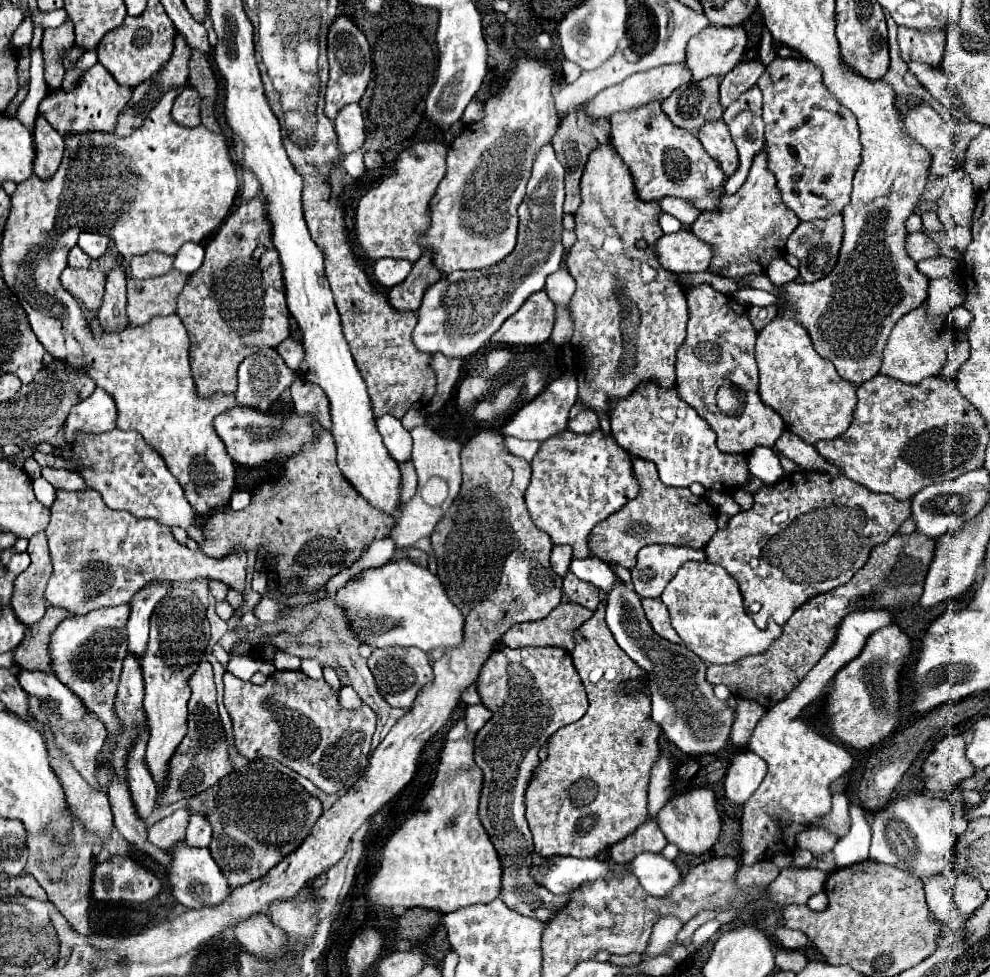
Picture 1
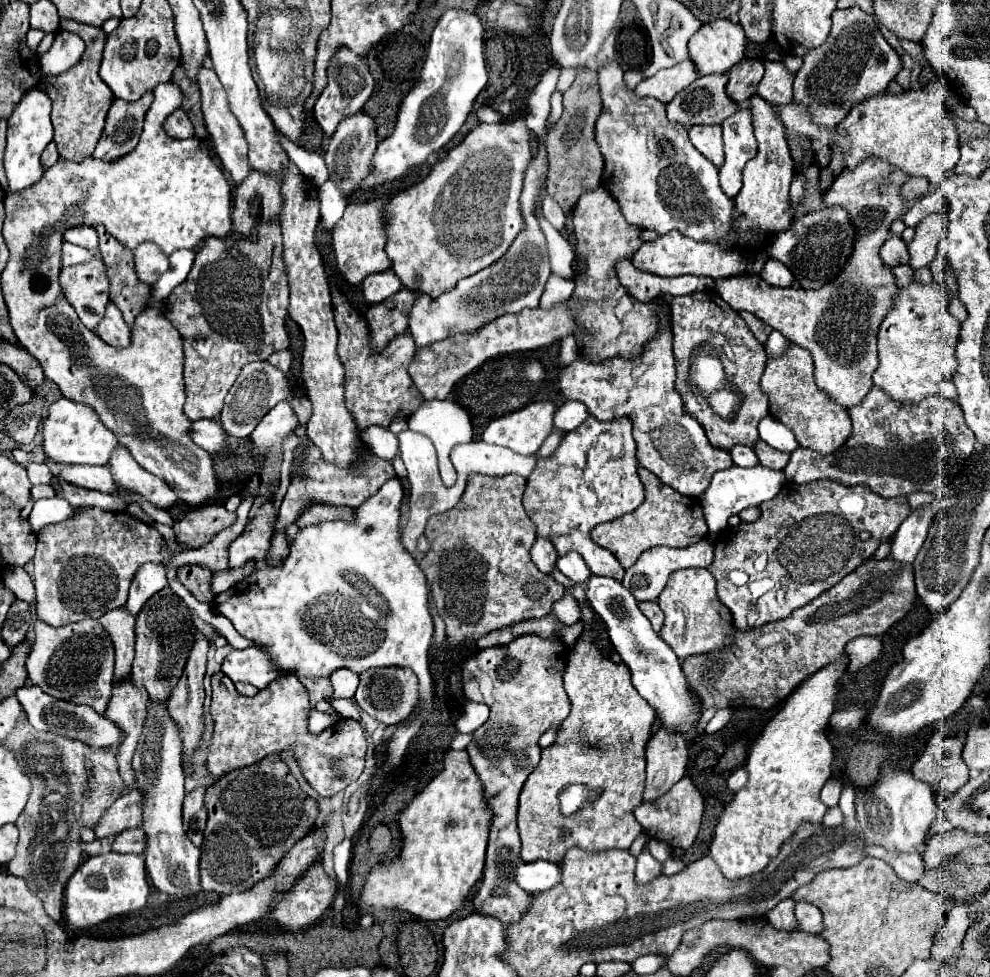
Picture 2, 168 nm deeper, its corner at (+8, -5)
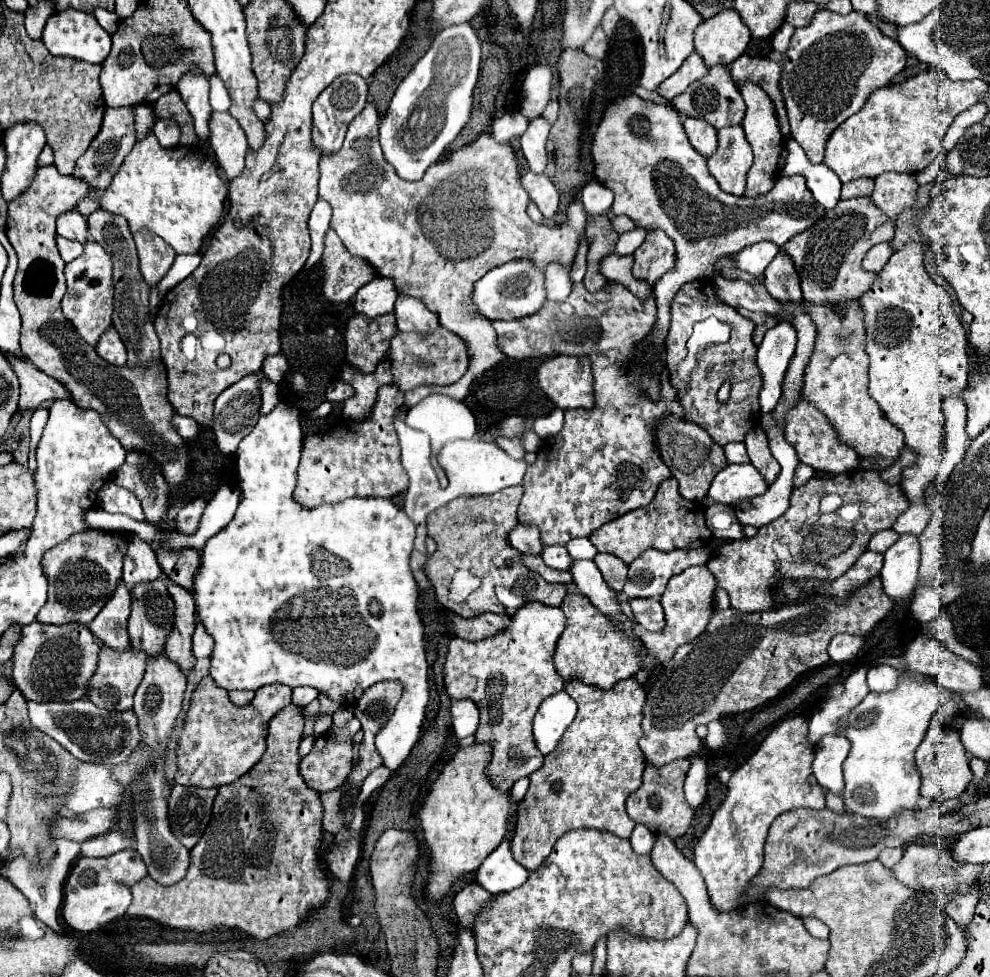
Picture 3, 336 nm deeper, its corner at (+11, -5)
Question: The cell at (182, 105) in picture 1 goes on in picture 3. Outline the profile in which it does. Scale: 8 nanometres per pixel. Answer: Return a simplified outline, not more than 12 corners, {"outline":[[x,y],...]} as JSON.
{"outline":[[159,119],[153,127],[165,149],[179,143],[181,131],[173,119]]}

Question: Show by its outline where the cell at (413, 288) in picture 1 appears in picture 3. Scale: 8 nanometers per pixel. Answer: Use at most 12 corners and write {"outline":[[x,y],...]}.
{"outline":[[395,313],[345,327],[345,361],[373,373],[397,335]]}

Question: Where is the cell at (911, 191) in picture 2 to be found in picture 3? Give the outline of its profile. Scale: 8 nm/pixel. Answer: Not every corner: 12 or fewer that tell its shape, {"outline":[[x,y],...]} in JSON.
{"outline":[[883,173],[871,193],[895,219],[913,206],[917,181],[909,173]]}

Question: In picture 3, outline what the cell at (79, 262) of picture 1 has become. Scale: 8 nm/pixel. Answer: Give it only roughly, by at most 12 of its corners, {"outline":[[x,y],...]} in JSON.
{"outline":[[57,235],[57,247],[65,263],[83,253],[83,245]]}

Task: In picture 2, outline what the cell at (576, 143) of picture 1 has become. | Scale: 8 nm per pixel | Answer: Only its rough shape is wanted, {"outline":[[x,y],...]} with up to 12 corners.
{"outline":[[578,69],[546,137],[564,213],[600,185],[598,75]]}

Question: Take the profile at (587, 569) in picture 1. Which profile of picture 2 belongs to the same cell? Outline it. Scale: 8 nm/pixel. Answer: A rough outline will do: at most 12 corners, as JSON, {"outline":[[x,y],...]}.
{"outline":[[574,551],[558,557],[558,567],[574,585],[592,577]]}

